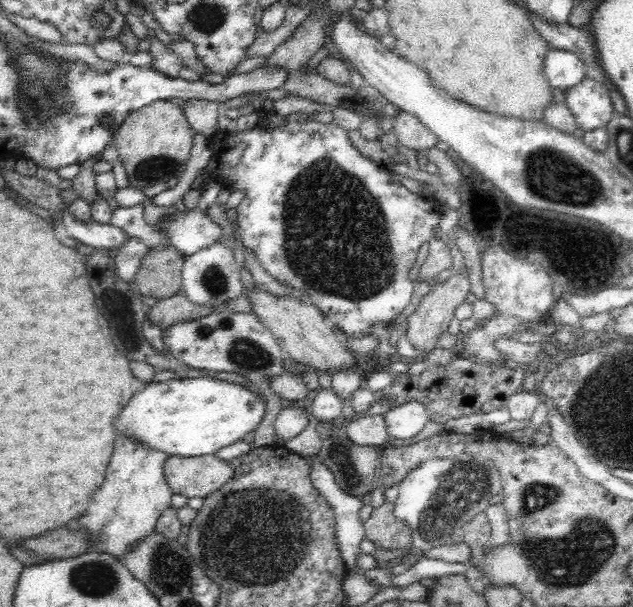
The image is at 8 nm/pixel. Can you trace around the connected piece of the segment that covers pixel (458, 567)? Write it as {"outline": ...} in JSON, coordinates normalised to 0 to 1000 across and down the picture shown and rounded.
{"outline":[[[667,919],[659,923],[656,931],[643,941],[619,951],[621,962],[626,965],[641,965],[654,959],[667,957],[668,952],[690,954],[717,944],[733,946],[739,929],[705,929],[694,923],[676,923]]]}

